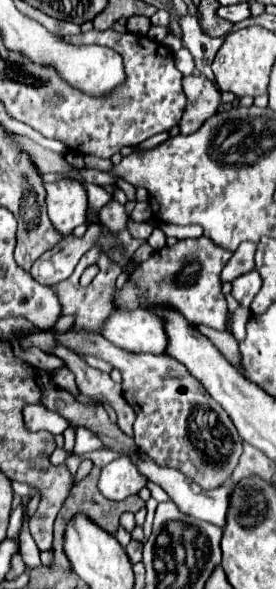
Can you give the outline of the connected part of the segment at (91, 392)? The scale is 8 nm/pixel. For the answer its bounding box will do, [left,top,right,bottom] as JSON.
[54,345,136,435]

